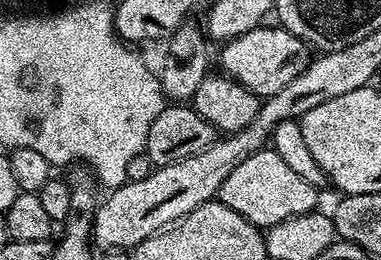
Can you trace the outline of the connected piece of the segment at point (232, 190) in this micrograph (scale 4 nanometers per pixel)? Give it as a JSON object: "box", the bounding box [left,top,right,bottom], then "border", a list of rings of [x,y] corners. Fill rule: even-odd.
{"box":[219,149,318,229],"border":[[[275,149],[255,151],[242,165],[230,172],[230,177],[222,181],[219,202],[225,203],[234,213],[246,217],[255,227],[267,229],[278,225],[278,221],[286,221],[286,217],[294,217],[302,213],[317,210],[316,195],[318,189],[310,185],[310,181],[298,177],[282,157],[278,157]]]}

